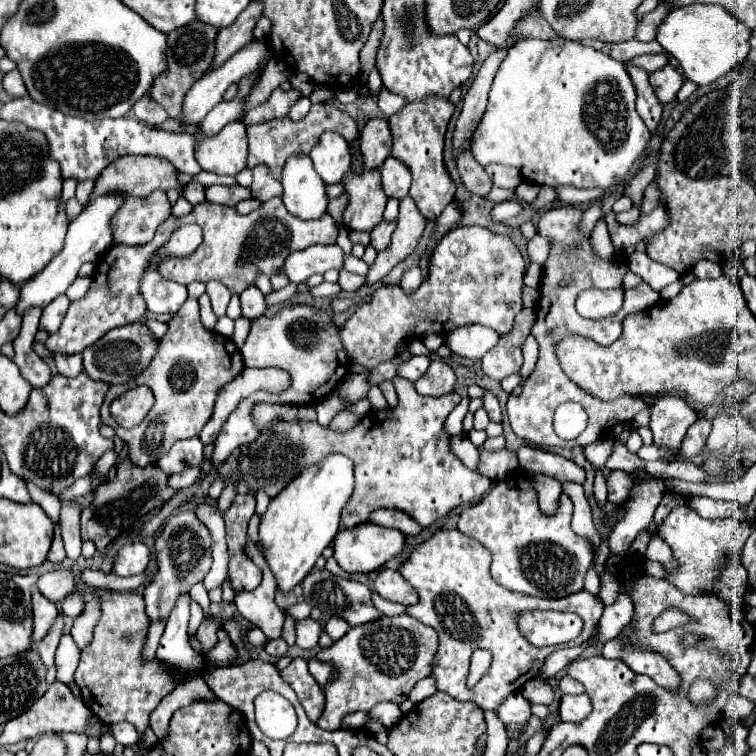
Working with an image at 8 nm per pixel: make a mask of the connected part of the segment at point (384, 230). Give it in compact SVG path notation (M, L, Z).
M380 222L372 232L370 232L370 246L376 252L384 252L390 248L390 236L394 232L396 224L388 224L388 222Z

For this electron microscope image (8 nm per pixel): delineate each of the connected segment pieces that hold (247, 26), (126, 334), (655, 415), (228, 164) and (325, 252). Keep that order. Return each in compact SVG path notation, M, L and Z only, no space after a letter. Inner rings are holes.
M252 2L234 24L218 30L216 36L216 52L214 52L214 60L210 64L210 70L218 68L220 64L224 64L230 56L234 56L240 48L244 48L250 40L252 40L252 28L256 24L256 20L262 16L262 4L260 2Z
M142 322L114 328L114 332L106 332L106 336L96 340L94 346L82 352L84 372L90 378L98 378L104 382L126 382L130 376L140 374L150 364L150 360L156 354L156 346L158 346L158 340L152 336L152 332Z
M670 396L660 398L652 406L650 414L650 430L654 432L654 444L668 446L674 454L678 454L680 442L694 422L696 414L684 404L684 400Z
M228 122L218 134L196 140L196 160L198 164L216 174L238 174L246 168L248 140L242 122Z
M310 246L306 250L298 250L288 256L282 272L290 278L290 282L304 282L312 274L324 274L326 270L340 270L344 260L344 252L340 246Z

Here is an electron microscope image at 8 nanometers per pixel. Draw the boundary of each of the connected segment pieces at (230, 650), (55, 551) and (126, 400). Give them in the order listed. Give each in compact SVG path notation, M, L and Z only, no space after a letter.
M224 628L218 630L218 644L210 650L210 662L216 666L234 666L238 664L238 648L230 640Z
M56 532L56 534L54 534L52 548L50 548L50 552L48 552L48 560L54 562L54 564L58 564L58 562L62 562L64 558L66 558L66 552L64 552L64 544L62 544L62 536L60 536L60 532Z
M146 385L131 388L110 405L110 414L122 428L138 426L150 408L154 406L154 394Z

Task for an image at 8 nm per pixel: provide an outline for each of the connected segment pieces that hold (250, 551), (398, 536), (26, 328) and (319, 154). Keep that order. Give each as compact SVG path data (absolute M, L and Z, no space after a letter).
M247 538L246 553L253 562L260 567L263 573L262 584L252 592L240 592L234 598L234 604L238 612L250 620L254 626L258 626L268 640L282 638L284 628L284 612L274 602L274 578L268 570L266 561L257 545Z
M372 522L358 524L358 528L340 528L338 536L334 536L334 558L338 566L346 572L372 572L384 566L392 556L400 554L404 548L404 534L398 530L390 530L384 526L376 526Z
M32 308L22 322L22 330L18 334L18 338L14 340L14 348L16 348L16 356L14 362L20 368L22 376L32 384L32 386L44 386L48 384L48 380L52 378L52 372L48 368L48 364L32 350L32 342L38 330L38 320L42 316L42 308Z
M324 132L318 138L318 144L312 148L310 158L314 170L322 176L326 184L336 184L350 170L350 152L346 140L334 132Z

